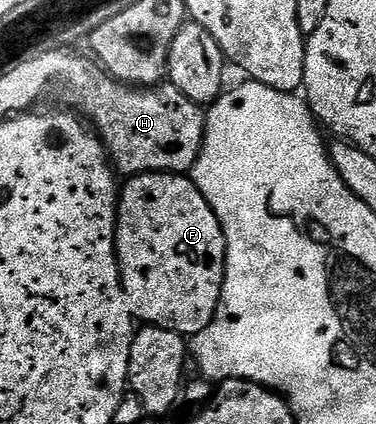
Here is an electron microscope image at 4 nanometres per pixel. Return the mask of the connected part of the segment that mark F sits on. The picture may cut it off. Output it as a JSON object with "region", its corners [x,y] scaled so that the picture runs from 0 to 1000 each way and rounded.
{"region":[[[362,410],[338,417],[322,441],[314,472],[314,535],[303,550],[303,580],[314,587],[314,630],[324,644],[324,677],[335,691],[335,708],[346,715],[351,738],[370,762],[423,769],[487,792],[513,792],[529,788],[543,774],[553,774],[553,764],[569,752],[569,738],[590,696],[590,672],[601,658],[601,566],[585,519],[574,519],[574,500],[564,500],[532,443],[521,443],[513,417],[492,410]]]}

